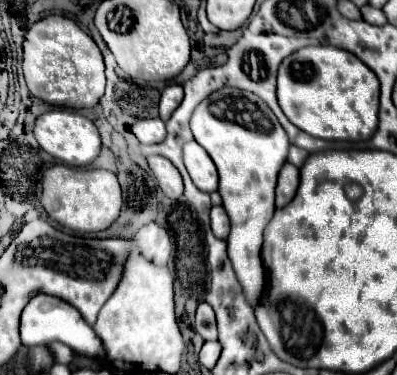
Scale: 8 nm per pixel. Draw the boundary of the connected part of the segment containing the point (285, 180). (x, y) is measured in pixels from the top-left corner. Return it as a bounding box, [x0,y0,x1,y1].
[277,162,299,208]

